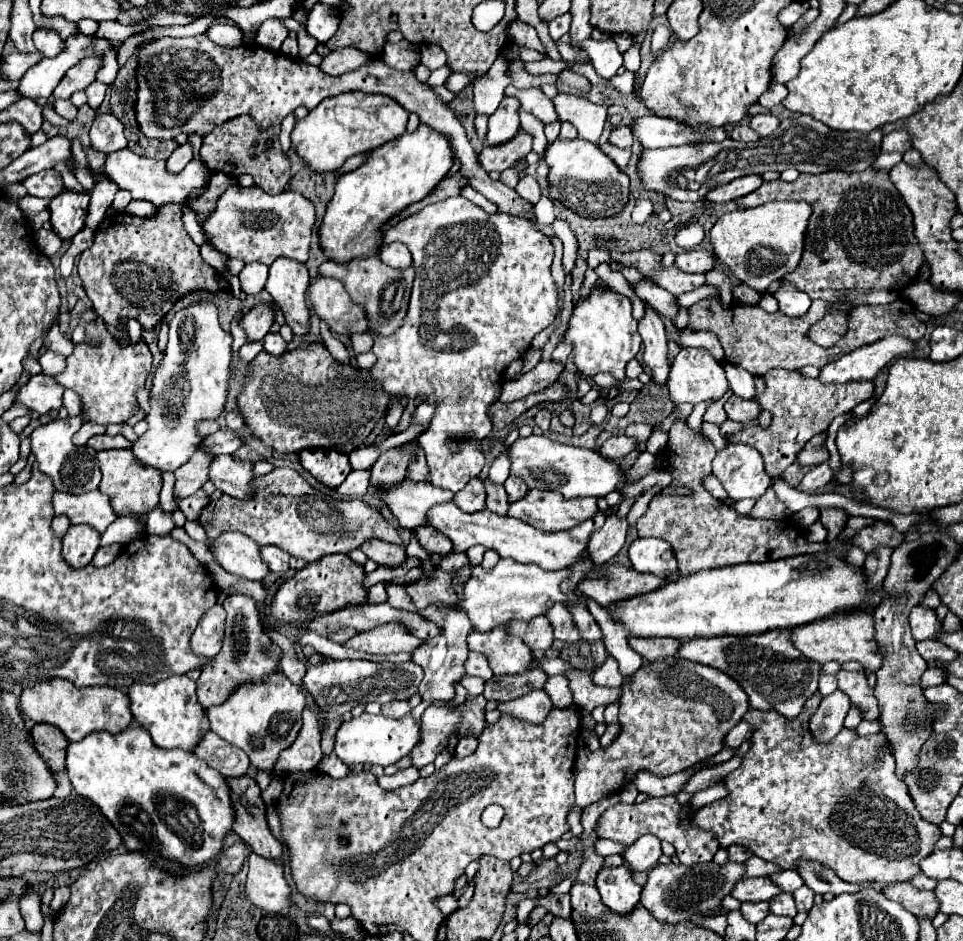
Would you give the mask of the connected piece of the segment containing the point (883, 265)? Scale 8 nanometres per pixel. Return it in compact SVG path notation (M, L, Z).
M865 169L861 173L847 173L847 171L827 171L819 175L799 175L793 183L785 183L781 179L763 183L757 191L737 199L741 209L759 207L767 201L807 201L813 207L813 215L809 219L807 235L805 235L805 251L799 261L799 267L793 273L787 273L783 279L797 285L803 293L807 293L811 299L823 299L831 307L831 311L811 325L807 331L807 337L817 343L819 347L833 347L845 333L849 323L849 311L855 307L849 301L843 301L839 291L869 291L869 289L887 289L893 291L899 287L907 287L915 283L919 269L925 261L923 249L919 247L919 241L913 233L913 215L909 213L909 207L905 205L903 197L897 193L895 185L889 179L889 173L883 169Z

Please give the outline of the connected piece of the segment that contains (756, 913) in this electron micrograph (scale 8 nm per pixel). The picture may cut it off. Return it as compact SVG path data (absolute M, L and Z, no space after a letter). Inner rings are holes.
M743 903L741 905L741 915L749 923L759 923L767 913L769 913L769 903Z

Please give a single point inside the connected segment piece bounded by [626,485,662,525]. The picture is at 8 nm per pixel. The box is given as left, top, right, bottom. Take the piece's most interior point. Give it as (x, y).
(639, 507)

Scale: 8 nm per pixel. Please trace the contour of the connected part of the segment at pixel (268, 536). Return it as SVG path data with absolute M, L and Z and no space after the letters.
M281 467L257 479L259 485L255 487L257 493L253 499L237 501L229 495L221 495L203 509L199 523L207 531L209 541L215 541L223 531L241 531L259 545L277 545L307 565L331 553L361 549L361 545L371 539L403 545L395 525L391 525L375 507L365 501L325 497L325 493L311 487L295 469Z

